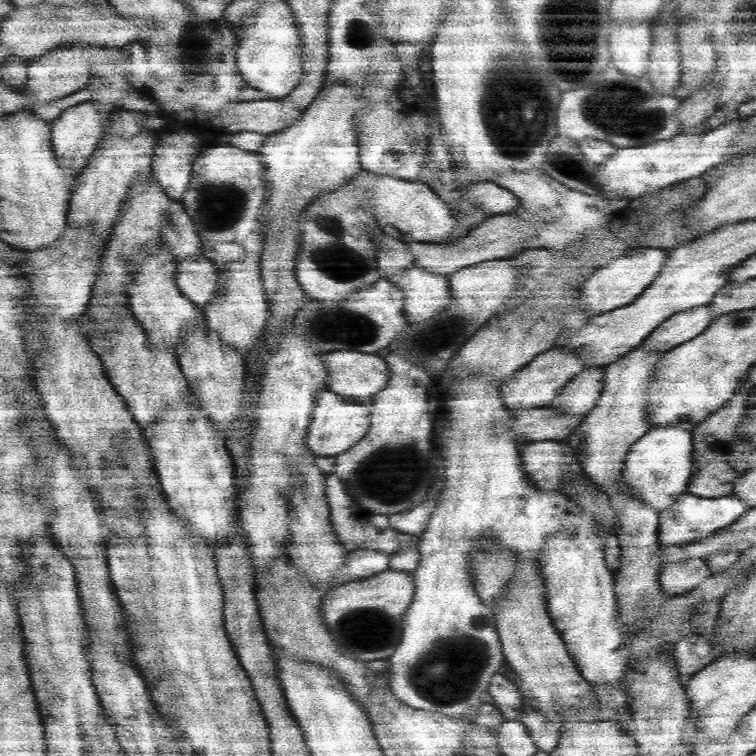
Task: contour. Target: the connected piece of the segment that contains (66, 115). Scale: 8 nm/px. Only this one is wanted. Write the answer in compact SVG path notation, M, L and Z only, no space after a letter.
M82 102L78 106L72 106L62 112L62 116L55 118L50 122L50 130L52 136L52 149L58 158L70 160L70 164L78 158L78 160L86 160L92 156L92 152L96 150L98 138L102 136L102 116L94 104L90 102Z

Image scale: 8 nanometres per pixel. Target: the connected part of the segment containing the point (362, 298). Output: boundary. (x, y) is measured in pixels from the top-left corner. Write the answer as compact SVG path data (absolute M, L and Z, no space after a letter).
M381 278L368 287L362 287L357 291L352 291L350 294L347 294L344 304L346 304L346 308L340 308L340 312L362 312L362 316L368 318L376 326L374 338L370 342L366 342L366 344L356 346L354 350L360 350L363 353L378 352L378 350L386 348L396 338L396 334L400 330L404 330L404 326L406 326L406 320L402 320L402 318L405 318L404 293L387 279Z

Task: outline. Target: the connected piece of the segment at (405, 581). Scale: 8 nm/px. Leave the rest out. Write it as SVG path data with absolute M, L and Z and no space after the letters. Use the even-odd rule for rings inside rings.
M389 569L358 581L336 584L322 598L323 623L344 656L357 661L388 659L403 632L403 614L413 601L415 582L411 572ZM358 608L376 608L358 612Z

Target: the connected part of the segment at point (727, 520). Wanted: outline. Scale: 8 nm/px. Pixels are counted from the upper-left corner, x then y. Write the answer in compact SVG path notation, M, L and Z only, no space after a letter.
M684 492L674 504L658 512L658 545L666 550L670 546L684 546L692 544L692 542L704 541L736 522L742 514L746 514L750 509L750 503L746 499L736 497L734 493L723 497L704 498Z

